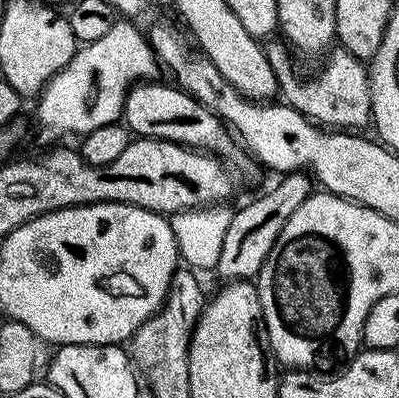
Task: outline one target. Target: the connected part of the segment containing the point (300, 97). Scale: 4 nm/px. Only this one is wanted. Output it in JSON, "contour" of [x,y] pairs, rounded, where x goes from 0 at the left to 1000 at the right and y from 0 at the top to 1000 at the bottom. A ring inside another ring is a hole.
{"contour":[[[667,108],[662,123],[712,259],[757,291],[772,291],[777,304],[805,317],[832,317],[845,327],[905,327],[912,312],[927,309],[925,186],[907,153],[892,151],[870,123],[845,116],[822,133],[825,153],[807,166],[805,183],[787,201],[752,201],[734,183],[734,161],[724,153],[727,133],[717,113],[704,111]]]}

